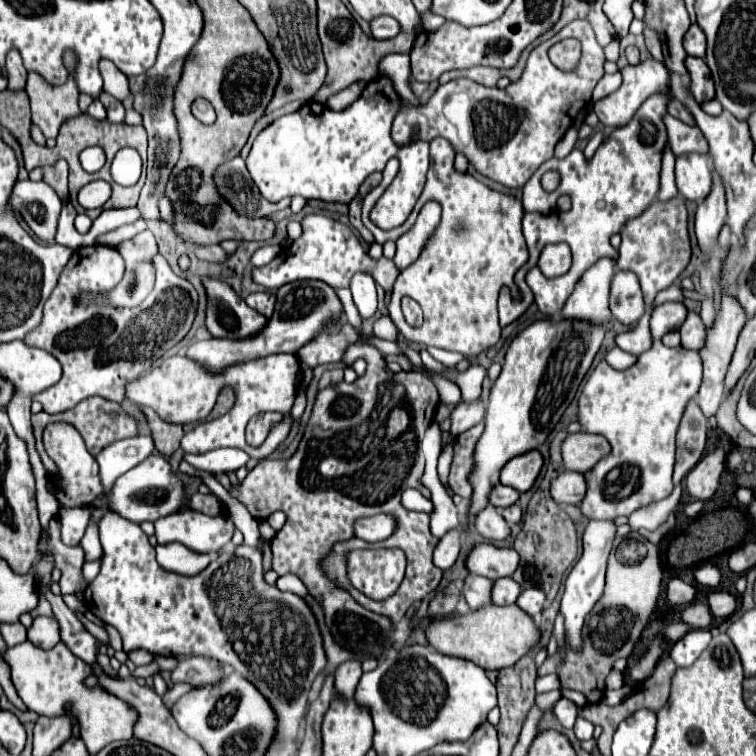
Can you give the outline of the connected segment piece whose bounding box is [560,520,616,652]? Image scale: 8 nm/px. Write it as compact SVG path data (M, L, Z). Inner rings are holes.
M590 520L584 532L584 552L576 566L570 570L566 582L564 582L564 596L562 596L562 616L564 616L564 626L566 626L566 640L570 650L580 652L582 650L582 628L586 614L596 606L596 602L604 594L606 586L606 568L608 568L608 556L616 540L616 522L614 520Z

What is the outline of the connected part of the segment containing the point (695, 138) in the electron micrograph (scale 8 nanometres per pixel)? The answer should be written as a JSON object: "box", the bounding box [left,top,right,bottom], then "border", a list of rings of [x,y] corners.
{"box":[666,116,708,156],"border":[[[666,116],[666,128],[668,128],[668,144],[674,156],[688,154],[688,152],[700,152],[700,154],[708,152],[706,138],[696,126],[688,126],[678,118]]]}

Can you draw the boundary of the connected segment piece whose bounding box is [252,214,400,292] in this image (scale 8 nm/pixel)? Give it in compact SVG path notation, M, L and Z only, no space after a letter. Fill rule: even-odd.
M310 214L302 220L304 234L302 238L294 240L288 248L282 248L282 252L266 266L252 270L252 280L268 290L278 290L280 286L288 282L298 280L322 280L326 284L332 284L334 288L348 288L350 280L356 272L368 272L372 276L378 274L379 284L385 292L391 291L394 282L400 273L393 260L382 256L379 260L372 260L358 238L352 234L352 230L346 224L334 222L332 218L326 218L322 214Z

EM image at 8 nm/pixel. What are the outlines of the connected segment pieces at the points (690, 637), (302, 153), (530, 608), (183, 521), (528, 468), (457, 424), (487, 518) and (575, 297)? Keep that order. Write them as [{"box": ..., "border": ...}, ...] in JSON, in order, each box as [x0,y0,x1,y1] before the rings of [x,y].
[{"box":[670,630,712,668],"border":[[[690,630],[684,638],[674,642],[674,646],[670,648],[670,658],[676,662],[678,668],[688,668],[706,650],[710,640],[712,634],[708,630]]]},{"box":[246,76,402,202],"border":[[[388,76],[374,78],[360,98],[340,112],[314,100],[306,102],[300,110],[280,116],[258,134],[246,158],[248,172],[268,202],[296,194],[308,200],[350,202],[360,184],[372,172],[382,172],[386,162],[396,156],[390,124],[400,110],[402,100]]]},{"box":[516,588,546,616],"border":[[[528,588],[528,590],[522,590],[522,596],[518,596],[516,604],[530,616],[536,616],[546,606],[546,594],[540,588]]]},{"box":[154,510,234,552],"border":[[[182,510],[154,522],[158,544],[180,542],[194,552],[218,552],[234,534],[228,516],[206,516],[196,510]]]},{"box":[500,450,544,492],"border":[[[538,450],[526,454],[526,456],[518,456],[518,458],[510,460],[510,464],[506,464],[506,468],[502,468],[500,482],[516,488],[518,492],[528,492],[534,486],[542,466],[544,466],[544,458]]]},{"box":[450,400,484,430],"border":[[[474,400],[474,402],[462,402],[454,408],[450,420],[452,420],[452,430],[468,430],[472,426],[476,426],[478,422],[482,422],[484,418],[484,404],[482,400]]]},{"box":[474,508,510,542],"border":[[[498,508],[482,510],[474,520],[474,530],[480,532],[488,542],[502,542],[510,536],[510,526]]]},{"box":[562,258,616,326],"border":[[[608,258],[598,260],[588,268],[578,280],[572,296],[562,308],[562,318],[566,320],[588,320],[592,326],[604,326],[612,320],[608,308],[610,280],[614,276],[616,264]]]}]

